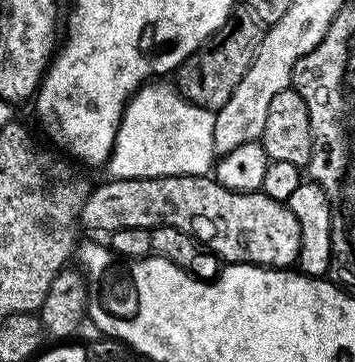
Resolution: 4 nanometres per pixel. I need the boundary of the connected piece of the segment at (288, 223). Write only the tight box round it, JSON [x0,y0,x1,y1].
[79,174,301,268]

